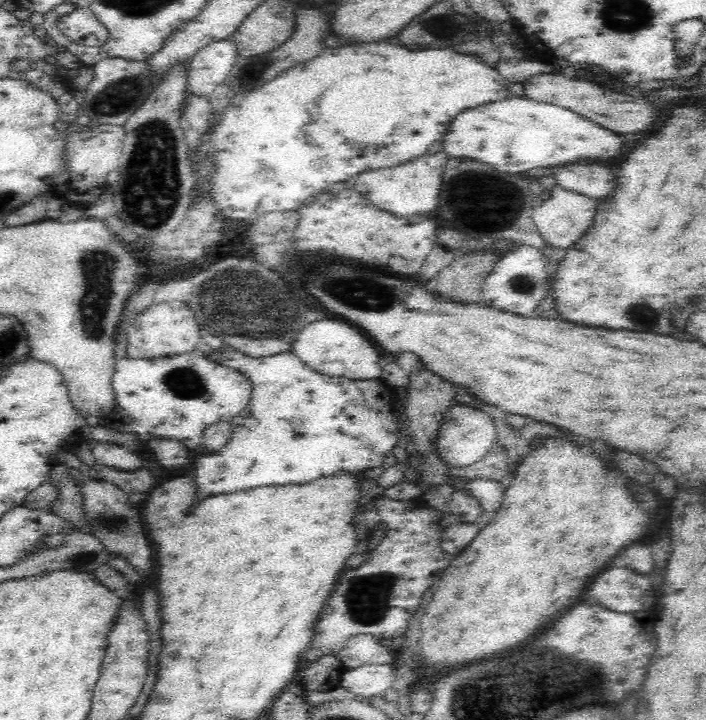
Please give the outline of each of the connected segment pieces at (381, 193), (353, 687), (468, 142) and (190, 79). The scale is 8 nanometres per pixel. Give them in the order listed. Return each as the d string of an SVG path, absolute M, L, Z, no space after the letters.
M442 152L418 156L398 166L378 168L378 170L368 170L364 174L358 174L350 178L346 186L358 190L362 196L366 196L370 202L386 212L395 215L430 214L438 204L438 192L442 184L442 170L446 158L448 156Z
M366 664L344 670L339 682L339 692L358 701L372 700L394 689L394 673L390 665Z
M518 96L464 110L450 122L442 144L444 152L450 158L472 158L484 164L498 166L500 172L526 176L532 168L556 166L578 158L590 158L592 161L594 158L596 161L600 161L600 158L612 158L620 152L620 146L620 136L578 118L570 110Z
M230 38L203 46L185 66L187 94L207 95L226 81L237 56Z

